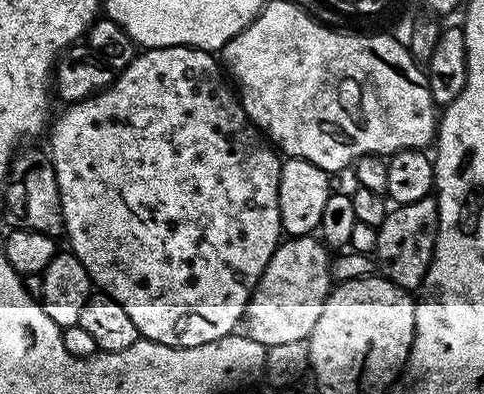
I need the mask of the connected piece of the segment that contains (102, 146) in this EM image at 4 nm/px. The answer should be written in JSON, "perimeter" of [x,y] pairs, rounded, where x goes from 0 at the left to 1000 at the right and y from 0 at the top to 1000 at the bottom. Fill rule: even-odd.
{"perimeter":[[[395,114],[304,124],[279,140],[264,170],[242,178],[236,208],[223,223],[153,266],[136,266],[130,287],[110,299],[99,327],[99,396],[116,434],[132,602],[145,609],[143,640],[174,668],[188,716],[264,789],[273,820],[281,820],[300,863],[339,871],[347,881],[413,881],[413,871],[438,871],[486,843],[502,822],[525,731],[587,602],[574,503],[585,401],[508,294],[498,254],[471,206],[467,218],[465,203],[452,147],[440,132],[399,124]]]}

